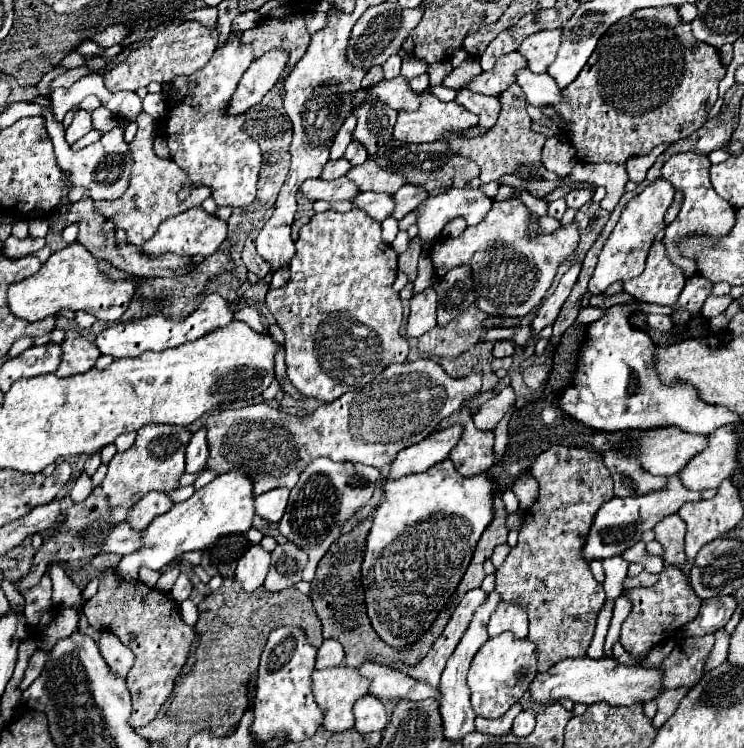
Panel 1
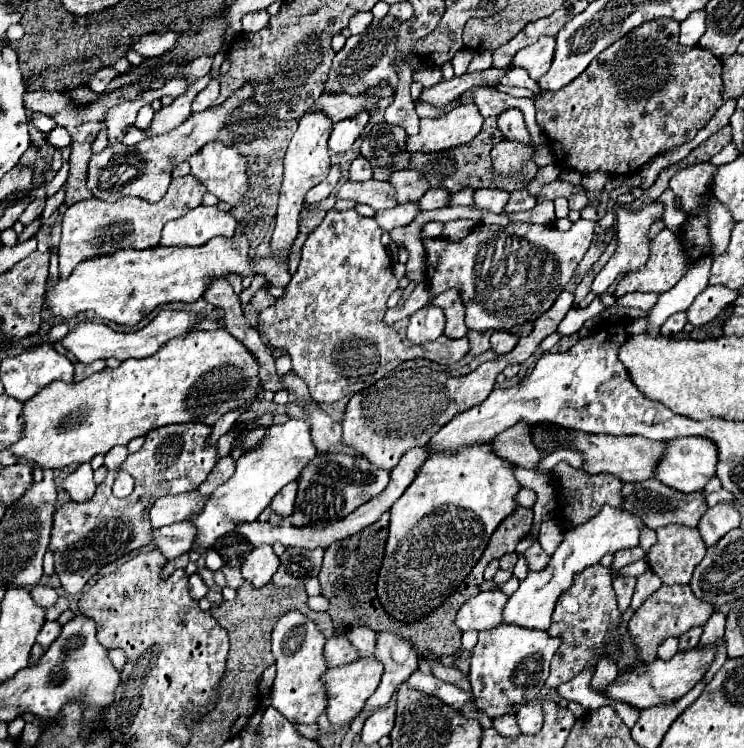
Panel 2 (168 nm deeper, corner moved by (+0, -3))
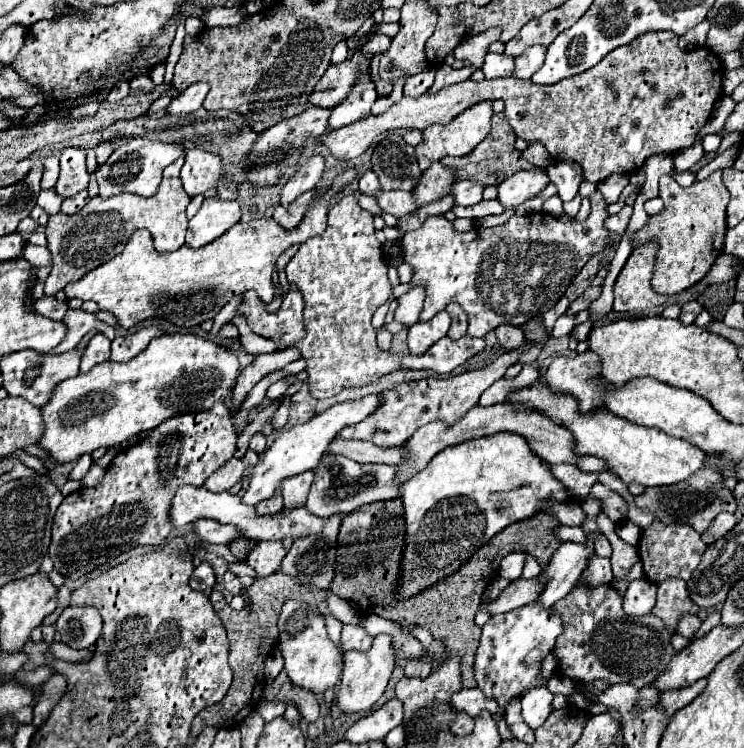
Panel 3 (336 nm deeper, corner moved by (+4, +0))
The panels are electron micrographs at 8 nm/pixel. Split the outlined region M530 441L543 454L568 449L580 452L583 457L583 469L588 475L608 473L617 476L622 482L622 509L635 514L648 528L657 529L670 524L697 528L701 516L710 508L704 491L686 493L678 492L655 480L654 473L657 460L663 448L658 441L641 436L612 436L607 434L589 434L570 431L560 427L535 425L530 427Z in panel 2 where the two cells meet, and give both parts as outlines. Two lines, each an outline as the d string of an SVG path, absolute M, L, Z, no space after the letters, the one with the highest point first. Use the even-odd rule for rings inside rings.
M552 425L530 427L530 441L543 454L551 454L560 449L580 452L583 457L582 470L588 475L608 473L617 476L622 483L639 483L654 477L657 460L660 459L663 451L661 443L641 436L589 434Z
M654 477L639 483L622 483L622 509L635 514L648 528L657 529L670 524L680 524L684 527L697 528L701 516L710 508L707 505L704 491L686 493L678 492L659 483Z

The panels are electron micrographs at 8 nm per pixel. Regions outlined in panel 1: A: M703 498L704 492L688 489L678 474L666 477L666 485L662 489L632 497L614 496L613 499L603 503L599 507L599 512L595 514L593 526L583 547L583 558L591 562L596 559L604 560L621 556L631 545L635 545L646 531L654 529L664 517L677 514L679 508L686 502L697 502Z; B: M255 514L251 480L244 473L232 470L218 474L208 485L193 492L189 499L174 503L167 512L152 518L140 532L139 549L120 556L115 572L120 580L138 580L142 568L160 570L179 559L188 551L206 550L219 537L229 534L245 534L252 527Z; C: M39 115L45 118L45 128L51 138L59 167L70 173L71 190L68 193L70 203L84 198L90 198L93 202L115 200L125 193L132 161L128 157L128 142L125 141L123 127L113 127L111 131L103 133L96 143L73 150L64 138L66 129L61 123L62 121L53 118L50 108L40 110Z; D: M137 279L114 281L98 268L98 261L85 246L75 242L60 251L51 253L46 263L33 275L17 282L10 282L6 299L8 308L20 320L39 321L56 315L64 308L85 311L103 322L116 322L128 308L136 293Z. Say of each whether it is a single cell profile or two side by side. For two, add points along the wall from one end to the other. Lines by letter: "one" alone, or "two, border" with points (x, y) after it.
A: one
B: one
C: one
D: one

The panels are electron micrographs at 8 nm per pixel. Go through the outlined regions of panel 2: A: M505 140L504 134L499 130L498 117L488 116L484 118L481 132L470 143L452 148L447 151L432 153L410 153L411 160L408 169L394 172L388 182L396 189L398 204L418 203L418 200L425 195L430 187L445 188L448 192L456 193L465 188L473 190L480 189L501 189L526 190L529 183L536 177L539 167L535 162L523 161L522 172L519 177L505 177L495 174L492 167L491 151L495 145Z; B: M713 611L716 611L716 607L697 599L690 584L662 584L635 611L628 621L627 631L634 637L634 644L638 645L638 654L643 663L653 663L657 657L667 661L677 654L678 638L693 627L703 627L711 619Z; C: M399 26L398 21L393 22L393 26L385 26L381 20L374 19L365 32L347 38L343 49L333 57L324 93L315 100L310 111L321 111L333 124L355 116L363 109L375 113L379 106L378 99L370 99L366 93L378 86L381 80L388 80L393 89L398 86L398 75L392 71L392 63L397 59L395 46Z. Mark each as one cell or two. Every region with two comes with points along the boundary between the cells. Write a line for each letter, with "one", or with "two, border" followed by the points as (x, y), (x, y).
A: two, border (408, 169), (419, 170), (430, 186)
B: two, border (677, 639), (673, 636), (667, 637), (656, 648), (658, 656)
C: two, border (324, 93), (345, 94), (365, 95)

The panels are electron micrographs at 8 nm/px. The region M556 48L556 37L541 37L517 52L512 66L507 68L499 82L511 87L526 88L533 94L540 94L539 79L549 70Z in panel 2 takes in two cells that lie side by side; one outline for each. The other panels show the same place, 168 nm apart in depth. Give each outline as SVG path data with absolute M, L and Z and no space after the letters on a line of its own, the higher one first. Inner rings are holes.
M541 37L517 52L512 60L512 66L523 68L534 81L539 81L549 70L556 48L556 37Z
M517 66L507 68L502 77L500 77L499 82L511 87L526 88L535 95L542 92L538 81L534 81L529 77L525 69L518 68Z

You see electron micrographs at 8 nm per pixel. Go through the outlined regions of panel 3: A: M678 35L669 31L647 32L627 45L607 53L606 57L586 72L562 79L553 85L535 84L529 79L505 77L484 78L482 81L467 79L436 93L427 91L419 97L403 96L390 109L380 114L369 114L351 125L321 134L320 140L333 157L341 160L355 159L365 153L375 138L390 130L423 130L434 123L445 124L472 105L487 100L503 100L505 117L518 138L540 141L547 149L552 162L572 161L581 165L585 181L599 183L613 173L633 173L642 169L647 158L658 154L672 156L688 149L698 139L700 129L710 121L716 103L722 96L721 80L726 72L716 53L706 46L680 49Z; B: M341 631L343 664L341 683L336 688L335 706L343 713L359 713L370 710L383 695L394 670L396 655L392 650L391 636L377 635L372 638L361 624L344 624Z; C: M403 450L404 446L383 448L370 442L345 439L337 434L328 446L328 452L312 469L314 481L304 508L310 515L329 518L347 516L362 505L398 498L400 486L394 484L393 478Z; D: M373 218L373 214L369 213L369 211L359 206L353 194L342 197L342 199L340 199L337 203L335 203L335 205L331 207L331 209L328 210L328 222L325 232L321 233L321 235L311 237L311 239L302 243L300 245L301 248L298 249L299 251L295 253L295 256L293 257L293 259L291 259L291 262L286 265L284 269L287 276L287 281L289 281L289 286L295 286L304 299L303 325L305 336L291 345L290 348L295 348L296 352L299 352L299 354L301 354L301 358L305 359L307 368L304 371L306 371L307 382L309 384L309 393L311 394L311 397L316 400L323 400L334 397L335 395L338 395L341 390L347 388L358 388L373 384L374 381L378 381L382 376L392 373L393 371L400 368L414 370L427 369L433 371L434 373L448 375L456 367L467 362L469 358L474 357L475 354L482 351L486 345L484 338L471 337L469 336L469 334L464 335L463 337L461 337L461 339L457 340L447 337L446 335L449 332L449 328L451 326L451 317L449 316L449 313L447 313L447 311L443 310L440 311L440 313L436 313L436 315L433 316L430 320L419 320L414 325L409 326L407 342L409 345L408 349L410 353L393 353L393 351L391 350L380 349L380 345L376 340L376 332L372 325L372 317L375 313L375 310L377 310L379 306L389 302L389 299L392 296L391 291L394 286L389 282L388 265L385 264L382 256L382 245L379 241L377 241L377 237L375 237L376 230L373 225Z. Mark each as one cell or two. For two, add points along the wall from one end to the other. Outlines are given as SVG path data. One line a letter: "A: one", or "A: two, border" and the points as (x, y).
A: one
B: two, border (374, 638), (367, 650), (359, 651), (352, 649), (344, 652)
C: two, border (327, 452), (340, 453), (361, 463), (390, 463), (395, 465)
D: two, border (446, 336), (439, 338), (420, 354), (412, 354), (410, 351)

